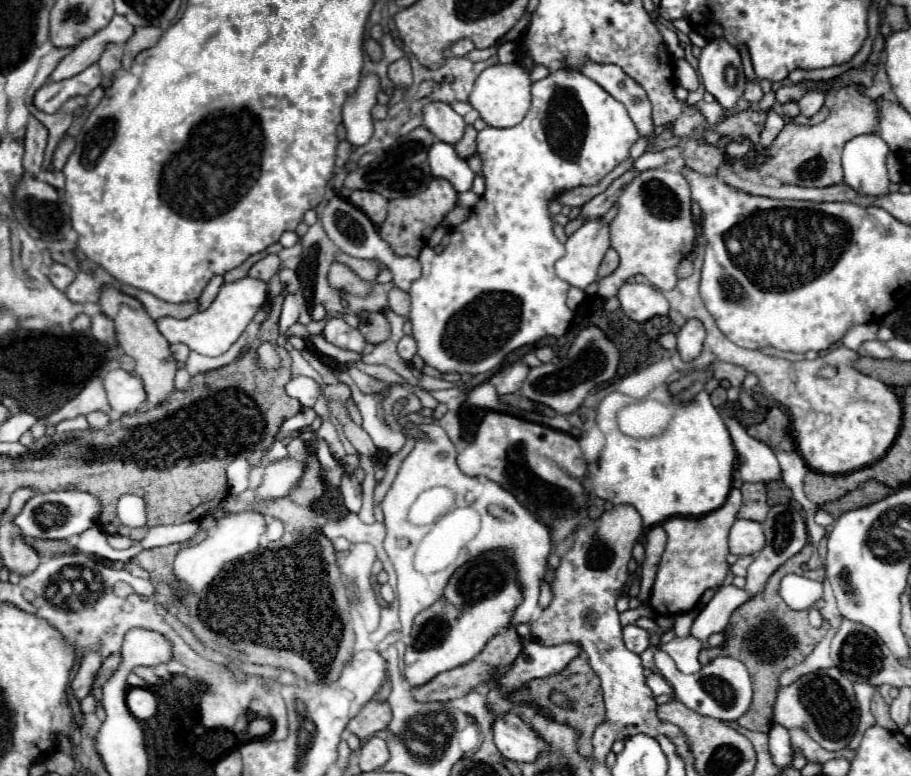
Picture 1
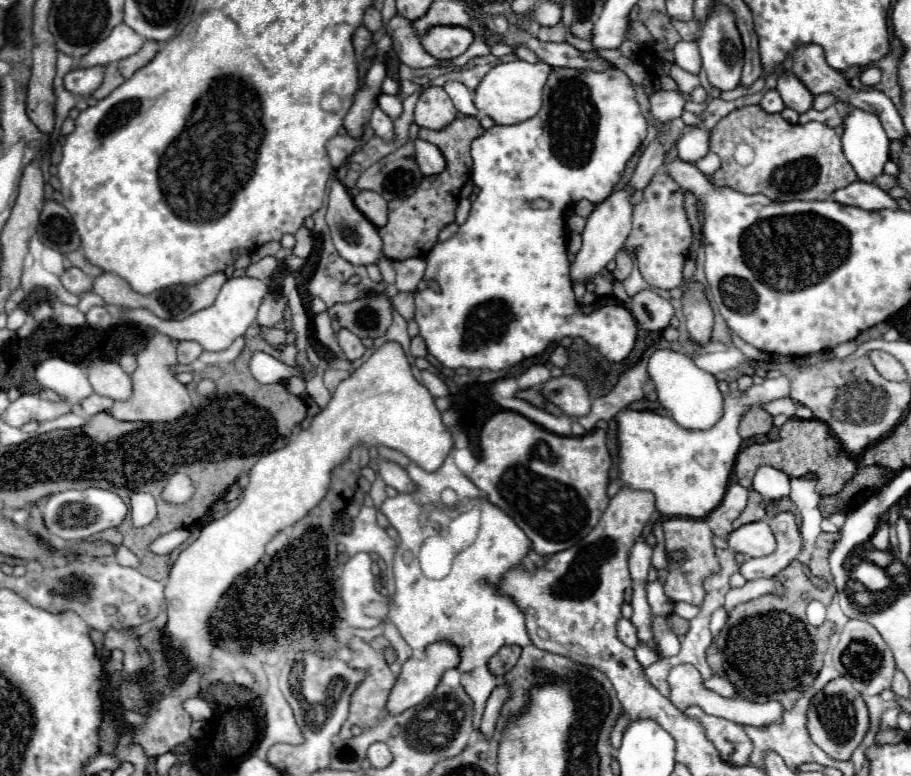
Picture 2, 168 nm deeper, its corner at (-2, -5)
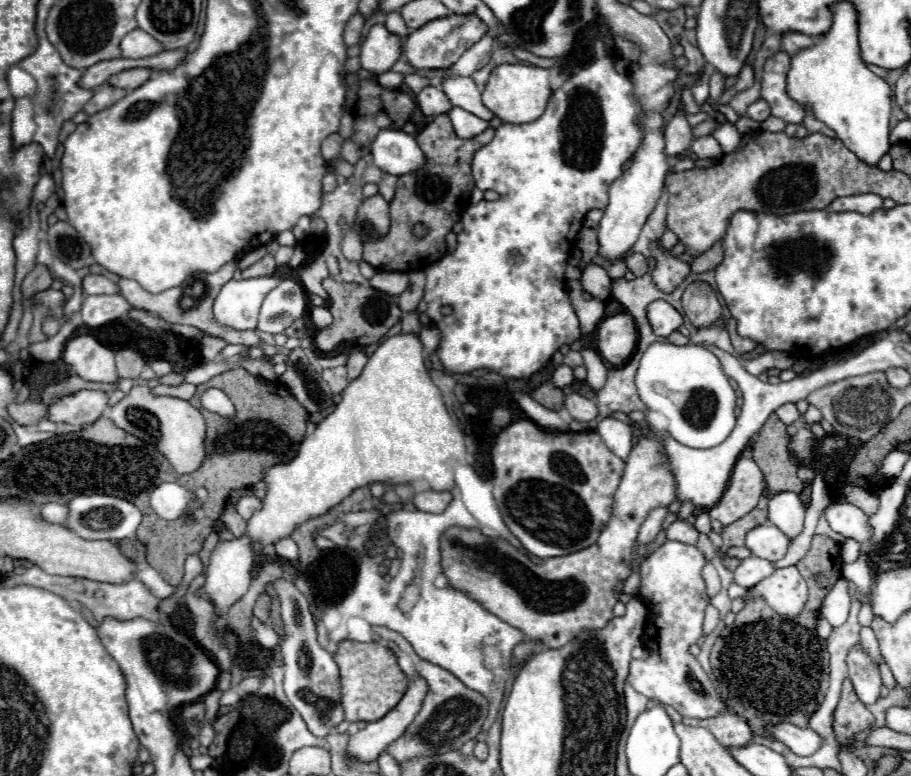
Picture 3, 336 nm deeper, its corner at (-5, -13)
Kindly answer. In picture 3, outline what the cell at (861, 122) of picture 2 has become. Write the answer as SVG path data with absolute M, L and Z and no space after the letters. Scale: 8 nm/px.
M834 4L834 24L818 38L818 42L792 58L788 72L788 94L812 108L814 116L828 124L836 136L868 166L878 166L890 150L888 118L890 118L890 86L872 74L860 58L858 24L852 4Z

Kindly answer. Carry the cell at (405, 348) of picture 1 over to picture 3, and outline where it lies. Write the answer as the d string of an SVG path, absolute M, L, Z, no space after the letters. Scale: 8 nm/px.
M426 326L426 328L422 328L422 332L420 332L420 342L422 342L424 350L430 354L430 352L434 352L434 350L438 348L438 344L440 344L440 332L436 332L434 326Z

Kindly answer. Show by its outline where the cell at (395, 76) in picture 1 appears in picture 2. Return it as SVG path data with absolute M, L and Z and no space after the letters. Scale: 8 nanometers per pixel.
M393 16L387 22L387 34L393 40L393 50L397 52L399 60L411 68L423 68L423 66L435 66L439 60L429 56L415 32L413 22L405 20L403 16Z

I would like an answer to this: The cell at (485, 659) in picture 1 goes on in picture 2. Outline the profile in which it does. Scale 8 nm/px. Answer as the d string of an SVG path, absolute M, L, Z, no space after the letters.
M503 646L503 648L491 658L489 670L491 670L497 678L501 678L505 672L509 672L509 670L515 666L515 662L519 660L519 656L521 656L521 646Z

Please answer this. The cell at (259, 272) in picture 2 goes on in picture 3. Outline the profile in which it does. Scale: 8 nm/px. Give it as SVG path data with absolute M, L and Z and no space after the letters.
M266 254L260 262L252 264L242 272L242 278L258 278L258 276L272 276L276 272L276 262L270 254Z

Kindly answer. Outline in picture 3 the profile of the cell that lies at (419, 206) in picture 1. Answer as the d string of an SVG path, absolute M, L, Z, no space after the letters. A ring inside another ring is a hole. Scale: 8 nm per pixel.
M436 116L418 136L416 142L424 150L428 164L424 170L414 174L400 176L400 184L394 200L390 202L390 232L376 240L374 246L370 242L364 244L364 260L376 270L424 270L428 264L440 260L446 254L446 234L452 230L454 222L460 220L464 208L470 204L470 190L474 188L470 162L478 148L488 144L494 136L494 128L486 128L482 134L474 138L458 138L450 124L448 116ZM422 224L426 234L418 238L414 234L414 226Z

